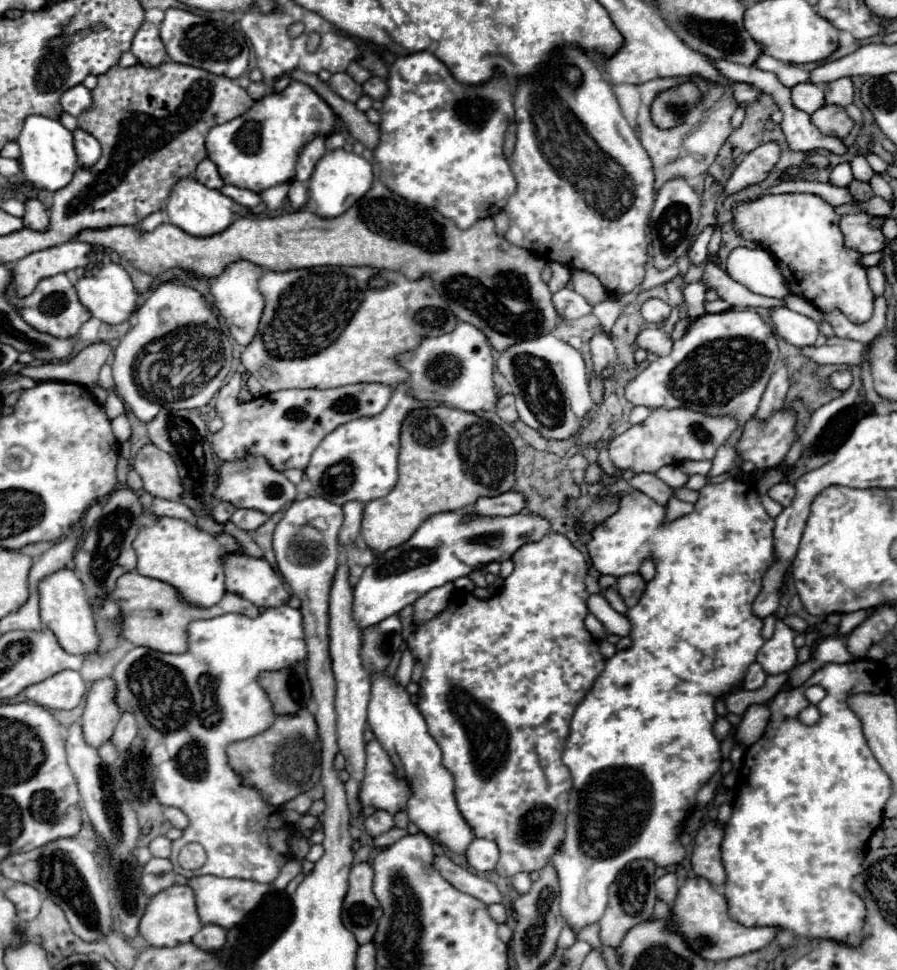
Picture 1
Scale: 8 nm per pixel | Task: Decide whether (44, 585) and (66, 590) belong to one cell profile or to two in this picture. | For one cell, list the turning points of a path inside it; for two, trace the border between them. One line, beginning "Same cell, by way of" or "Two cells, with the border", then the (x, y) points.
Same cell, by way of (55, 582)

